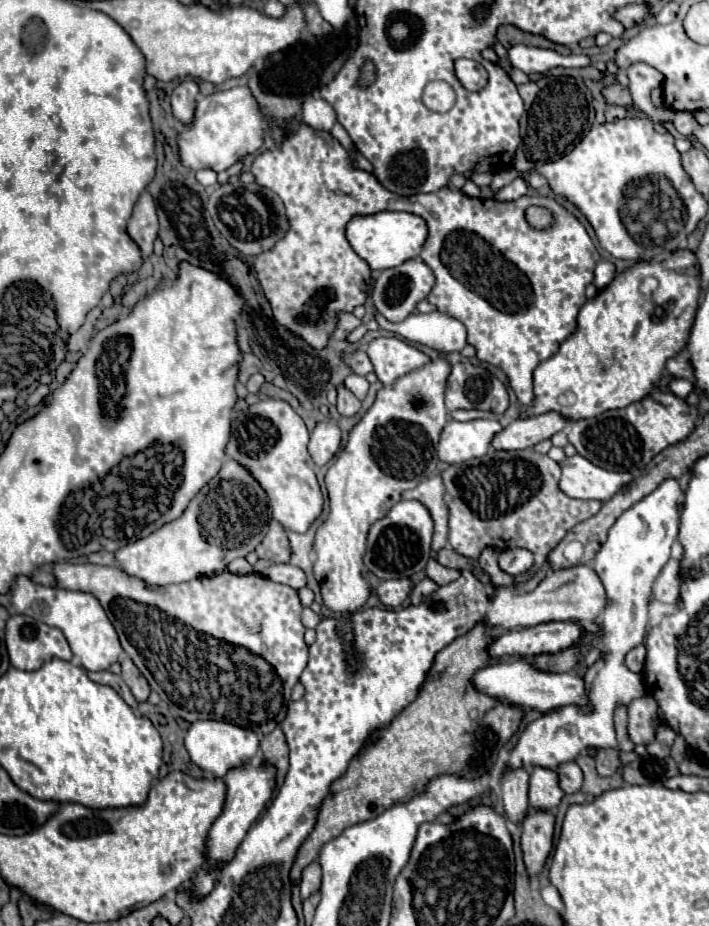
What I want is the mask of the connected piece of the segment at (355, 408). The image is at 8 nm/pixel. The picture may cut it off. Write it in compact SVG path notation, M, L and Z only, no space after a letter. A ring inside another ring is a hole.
M342 385L338 387L338 413L342 415L342 417L354 417L358 411L360 411L360 407L362 407L362 403L356 399L356 397L352 397L352 393L348 393Z

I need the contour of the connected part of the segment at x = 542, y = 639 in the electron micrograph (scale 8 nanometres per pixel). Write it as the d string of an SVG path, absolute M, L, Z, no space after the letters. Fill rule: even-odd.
M542 623L522 631L502 631L488 647L492 657L532 657L572 647L580 639L576 623Z

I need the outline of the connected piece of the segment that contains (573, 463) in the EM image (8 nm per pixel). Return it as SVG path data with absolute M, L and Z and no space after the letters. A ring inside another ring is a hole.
M582 455L568 457L562 463L560 489L574 499L596 499L608 501L622 487L626 487L634 477L630 473L614 473L596 467Z

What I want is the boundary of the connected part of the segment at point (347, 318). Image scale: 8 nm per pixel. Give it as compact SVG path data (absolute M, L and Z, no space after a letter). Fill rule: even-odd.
M344 313L344 317L340 317L340 321L338 321L338 327L336 327L334 337L336 337L336 339L346 339L348 333L354 331L356 327L360 327L360 319L356 319L356 317L350 315L350 313Z

